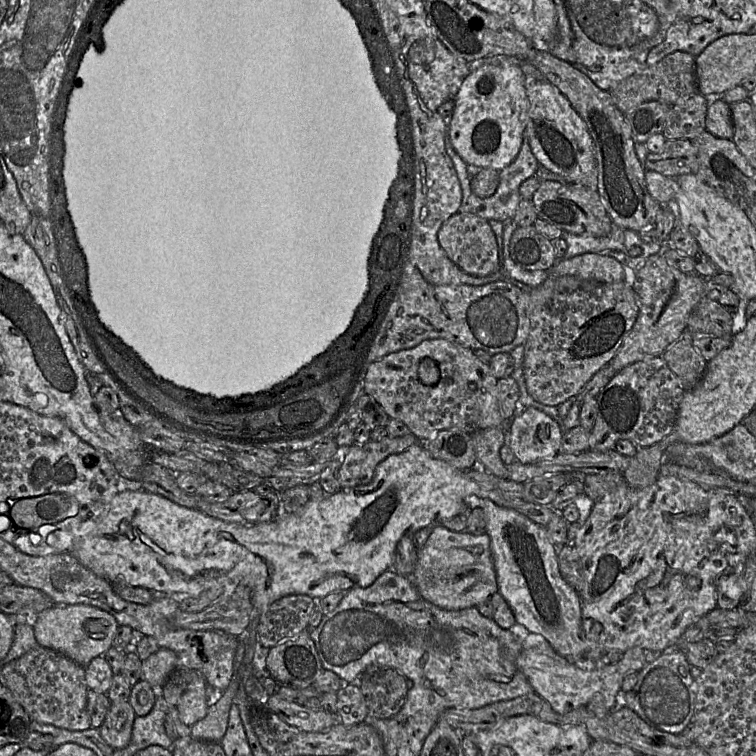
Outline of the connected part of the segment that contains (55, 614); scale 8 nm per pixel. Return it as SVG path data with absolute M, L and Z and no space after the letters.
M84 604L54 605L33 619L34 635L40 646L63 654L82 667L112 647L119 626L109 612Z

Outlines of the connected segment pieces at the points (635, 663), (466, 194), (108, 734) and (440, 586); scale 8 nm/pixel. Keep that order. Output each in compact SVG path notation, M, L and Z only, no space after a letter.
M531 632L526 635L523 649L516 660L517 667L526 676L534 692L544 698L558 714L586 707L590 701L597 701L609 710L615 709L625 693L622 691L625 675L630 671L639 672L647 663L647 654L640 647L625 651L615 664L605 663L605 660L573 662L559 655L542 635Z
M526 130L523 134L523 141L519 153L516 158L505 168L499 172L499 184L493 195L487 198L480 198L475 195L471 189L471 177L467 172L467 164L465 161L458 155L458 153L453 148L448 137L448 132L445 137L445 145L447 153L449 154L453 164L455 166L458 178L460 180L461 189L462 189L462 201L459 208L460 213L473 213L484 219L488 220L498 220L503 223L508 222L514 216L517 206L521 201L521 196L519 193L519 187L522 182L534 176L539 163L535 156L532 153L532 150L529 145L528 135Z
M129 701L111 702L99 731L105 742L113 748L125 748L131 740L136 714Z
M441 525L433 527L424 547L417 553L417 562L410 576L423 599L445 610L476 607L498 592L491 540L485 532L475 535L451 531Z

